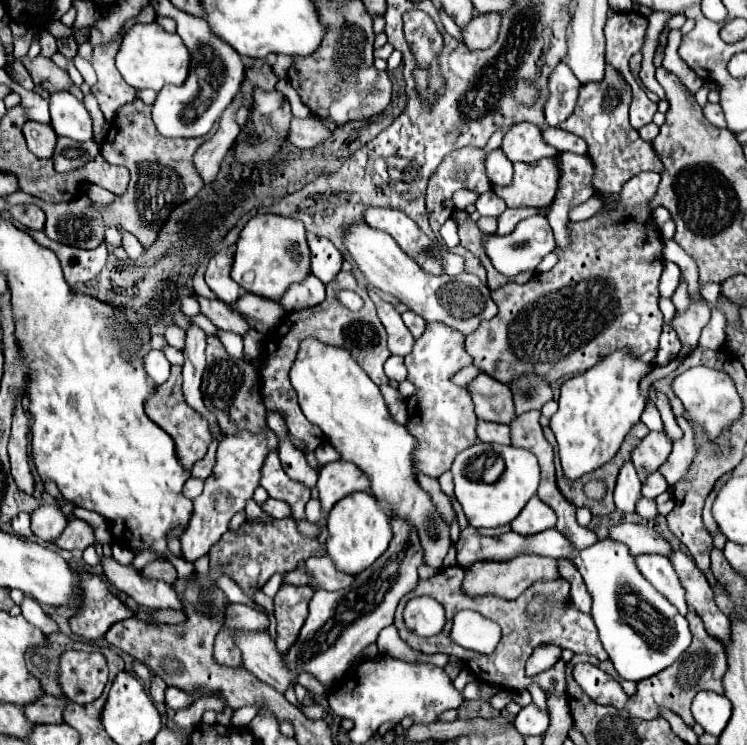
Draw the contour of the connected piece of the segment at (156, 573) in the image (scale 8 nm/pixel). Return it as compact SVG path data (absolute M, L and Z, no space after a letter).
M153 561L141 571L147 579L159 579L173 585L177 581L177 571L169 561Z

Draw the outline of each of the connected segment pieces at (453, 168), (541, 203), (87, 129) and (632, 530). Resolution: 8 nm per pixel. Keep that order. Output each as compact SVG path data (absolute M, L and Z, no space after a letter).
M463 147L463 149L455 149L455 153L447 155L441 165L435 169L435 173L429 177L429 185L427 185L427 191L425 191L425 205L427 205L427 213L429 213L429 223L431 223L431 229L437 237L437 241L441 243L443 249L445 243L439 235L439 229L441 225L451 217L451 211L453 211L453 193L457 189L469 189L469 191L477 191L477 193L485 193L491 189L491 183L487 179L487 173L485 173L485 151L479 149L479 147Z
M541 159L539 163L513 163L513 181L507 187L495 187L495 195L501 197L507 207L535 207L543 209L553 203L559 179L557 161Z
M53 93L49 99L51 127L59 137L75 141L89 141L93 137L93 123L85 105L71 93Z
M619 523L611 527L609 537L625 543L633 555L655 553L655 555L671 557L673 553L673 547L669 545L669 541L665 541L655 529L645 527L641 523Z

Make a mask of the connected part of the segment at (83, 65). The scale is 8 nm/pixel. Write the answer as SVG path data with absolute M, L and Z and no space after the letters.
M75 57L75 67L81 71L81 75L83 75L83 79L89 83L89 85L93 85L95 83L95 71L93 71L93 67L91 67L91 63L89 61L85 61L83 57Z

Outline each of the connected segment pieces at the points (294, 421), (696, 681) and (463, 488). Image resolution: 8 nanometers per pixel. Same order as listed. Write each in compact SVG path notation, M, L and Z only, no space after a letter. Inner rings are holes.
M341 271L329 285L327 285L327 299L315 307L307 307L303 311L295 311L295 313L287 313L287 317L283 319L283 323L267 335L265 339L265 367L261 369L261 395L263 395L263 403L267 409L279 411L281 415L285 415L287 421L287 429L293 437L301 439L307 443L307 451L317 449L323 443L323 431L313 425L311 421L307 421L307 417L301 413L299 403L297 403L297 393L289 383L289 369L295 361L299 343L305 337L317 337L327 345L337 345L337 347L345 347L351 349L353 357L357 359L357 363L369 373L369 377L381 385L387 383L389 379L383 373L383 363L389 359L389 349L387 349L387 333L375 313L375 305L369 299L365 287L361 287L351 271ZM341 289L349 289L355 291L357 295L361 295L363 299L363 307L359 311L349 311L347 307L343 307L337 299L337 293Z
M691 609L687 613L687 621L689 621L689 629L693 635L693 641L689 645L689 649L683 653L683 657L679 657L679 661L675 661L675 665L663 669L663 673L657 673L655 677L647 677L643 681L637 681L637 693L631 697L631 705L627 705L627 711L631 717L637 719L655 719L659 715L659 707L669 707L671 711L675 711L689 727L695 725L693 717L691 717L691 701L695 697L695 693L709 689L715 693L723 693L723 675L727 669L727 659L725 659L725 645L711 637L705 627L703 621L699 619L699 615Z
M479 443L479 445L467 447L465 451L461 451L455 457L451 473L453 473L453 481L455 481L455 497L461 503L469 525L473 525L477 529L479 527L501 527L501 525L511 523L539 487L537 457L531 455L529 451L523 451L523 449L517 449L511 445L505 447L505 445ZM487 453L495 453L505 461L505 471L493 485L487 485L481 479L485 467L487 467L485 465Z

